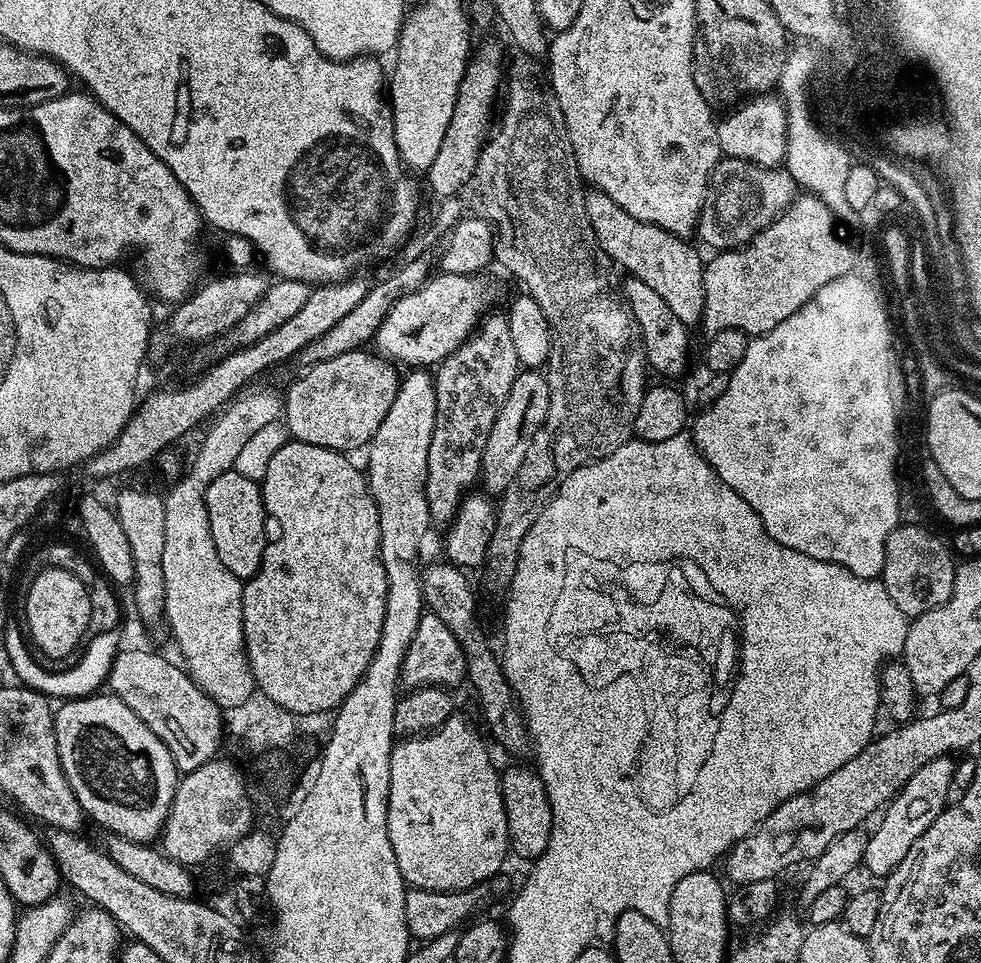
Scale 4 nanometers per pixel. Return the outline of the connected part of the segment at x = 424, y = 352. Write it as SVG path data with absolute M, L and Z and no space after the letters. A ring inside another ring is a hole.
M440 272L433 275L414 294L402 298L386 314L374 337L375 351L397 365L436 366L458 346L467 342L477 324L489 311L488 292L475 275Z

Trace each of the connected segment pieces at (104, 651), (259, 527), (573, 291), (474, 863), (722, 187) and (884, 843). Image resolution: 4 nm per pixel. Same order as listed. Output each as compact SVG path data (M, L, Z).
M10 618L3 623L4 628L4 650L8 656L8 660L12 666L13 672L16 674L17 680L21 685L27 688L34 689L49 698L65 699L80 699L83 696L93 695L99 691L108 679L108 674L113 666L113 658L120 651L121 631L106 631L105 634L91 637L81 651L82 656L78 662L66 669L58 672L52 672L42 665L38 664L37 660L30 654L29 643L23 634L21 625L20 628L14 618Z
M235 470L218 474L218 478L210 482L204 501L206 514L210 518L210 534L214 538L214 550L218 550L218 559L222 562L222 566L226 566L226 570L230 570L230 574L234 574L242 582L247 582L259 570L266 547L266 539L264 540L266 513L261 485L250 478L242 478L242 474L238 474Z
M523 54L514 56L506 68L506 87L498 115L476 163L474 185L480 195L479 211L494 229L495 263L500 263L518 283L524 284L523 291L542 306L542 314L546 314L548 329L552 332L552 349L546 365L550 390L546 436L548 432L556 443L552 460L559 475L565 477L584 464L614 454L618 446L633 439L634 414L642 406L646 391L644 379L650 376L650 369L644 357L640 328L618 287L618 280L616 284L612 277L614 265L590 226L584 205L586 192L580 189L582 177L566 130L566 118L562 118L562 110L542 72L540 77L537 61Z
M454 714L441 728L423 736L401 739L393 747L388 791L388 833L405 885L445 894L466 890L497 875L503 869L500 867L504 859L509 859L510 845L506 806L502 802L501 773L498 768L496 772L492 765L492 756L484 745L485 737L481 736L460 714Z
M735 158L721 159L716 165L716 171L710 177L710 191L704 197L704 209L696 223L695 235L711 250L727 250L729 248L742 248L754 239L760 231L792 205L798 195L796 179L783 167L763 168L760 164L752 164L749 160Z
M951 755L939 756L926 762L922 770L914 770L914 774L910 774L910 778L904 783L900 793L888 801L883 809L879 817L880 825L874 830L871 829L866 842L863 871L868 871L872 876L887 878L898 866L898 862L906 858L910 846L914 846L914 842L918 842L918 838L922 838L922 834L930 830L934 818L938 818L938 814L942 814L948 807L950 803L948 791L950 782L954 778L956 765L957 761Z

